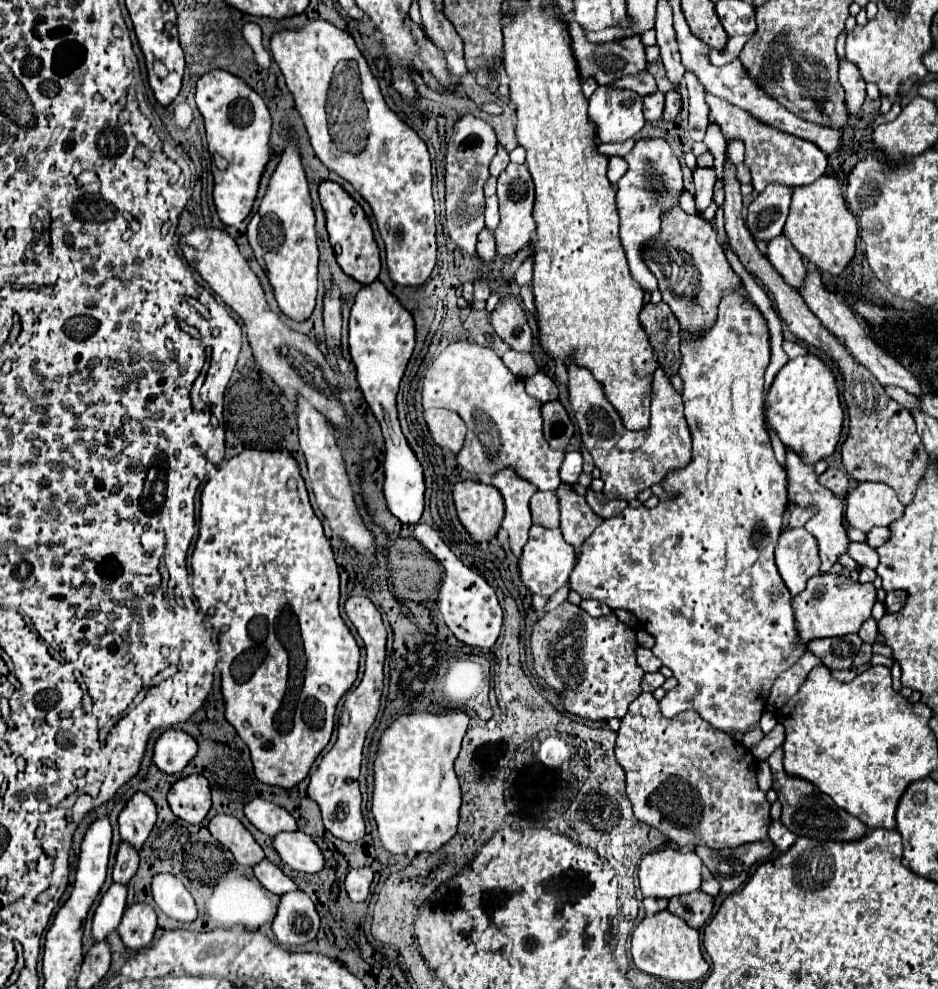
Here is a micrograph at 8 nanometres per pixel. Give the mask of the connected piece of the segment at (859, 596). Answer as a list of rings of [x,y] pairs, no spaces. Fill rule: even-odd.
[[[815,575],[807,581],[805,591],[801,591],[791,603],[795,607],[795,625],[799,633],[799,641],[807,645],[813,639],[823,637],[843,637],[849,633],[857,633],[861,623],[871,615],[873,603],[877,601],[873,583],[857,583],[845,575]]]

